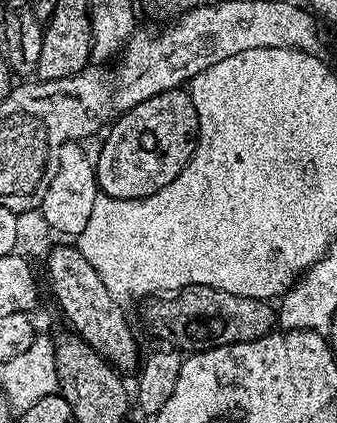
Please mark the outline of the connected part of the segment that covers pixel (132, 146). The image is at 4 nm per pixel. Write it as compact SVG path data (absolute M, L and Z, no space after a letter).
M175 87L134 105L107 131L100 156L94 159L99 190L115 199L148 199L166 189L182 173L196 148L200 126L191 94Z

